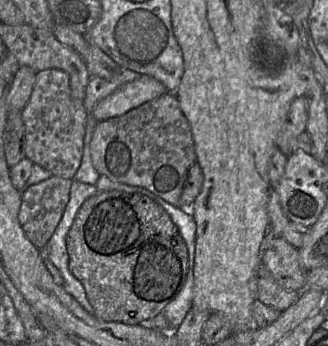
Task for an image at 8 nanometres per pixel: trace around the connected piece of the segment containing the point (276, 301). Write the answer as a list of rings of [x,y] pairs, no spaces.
[[[261,263],[257,269],[257,299],[281,312],[297,301],[301,292],[281,287]]]

